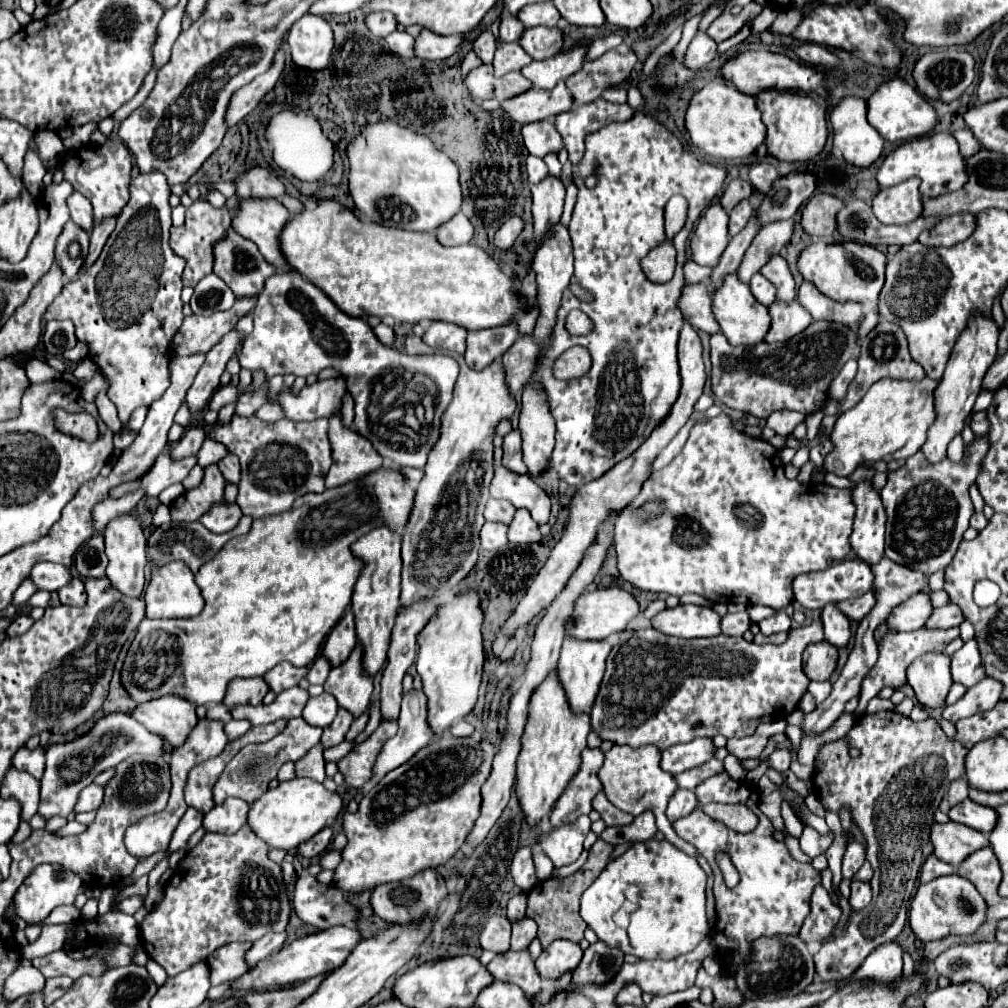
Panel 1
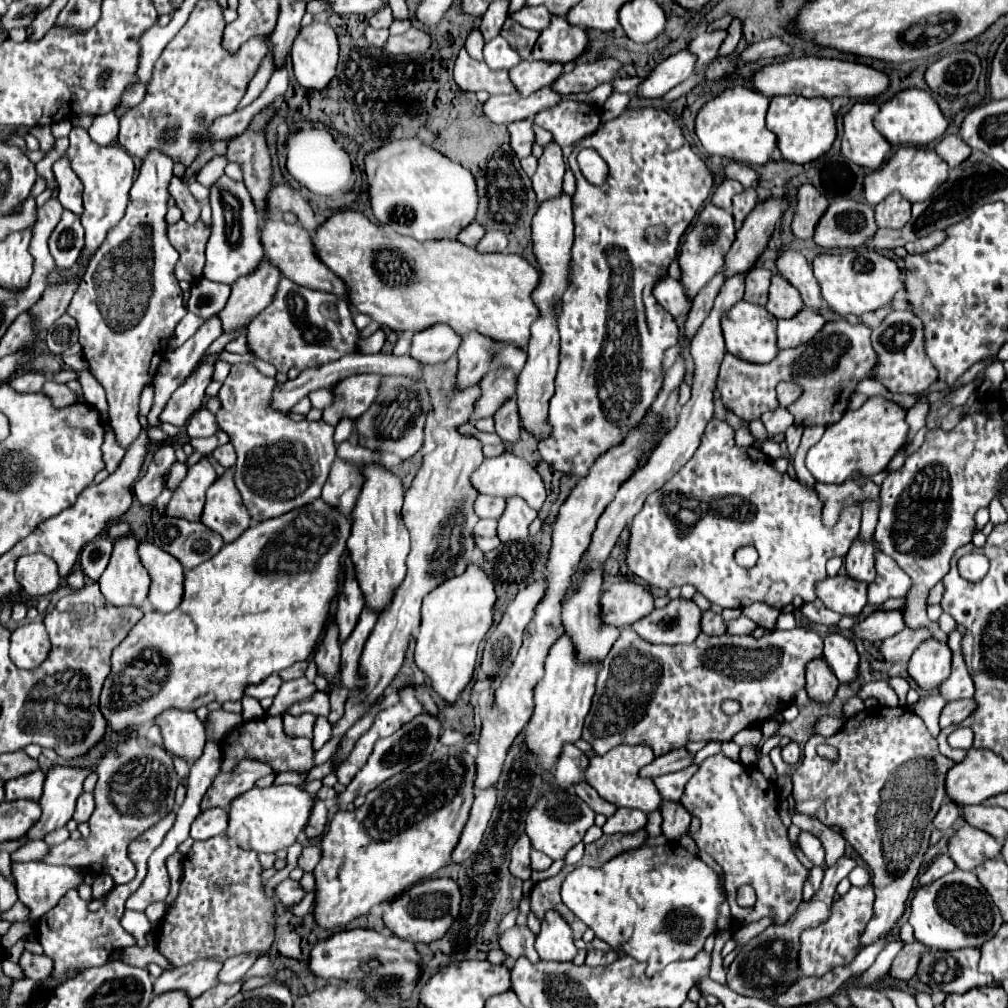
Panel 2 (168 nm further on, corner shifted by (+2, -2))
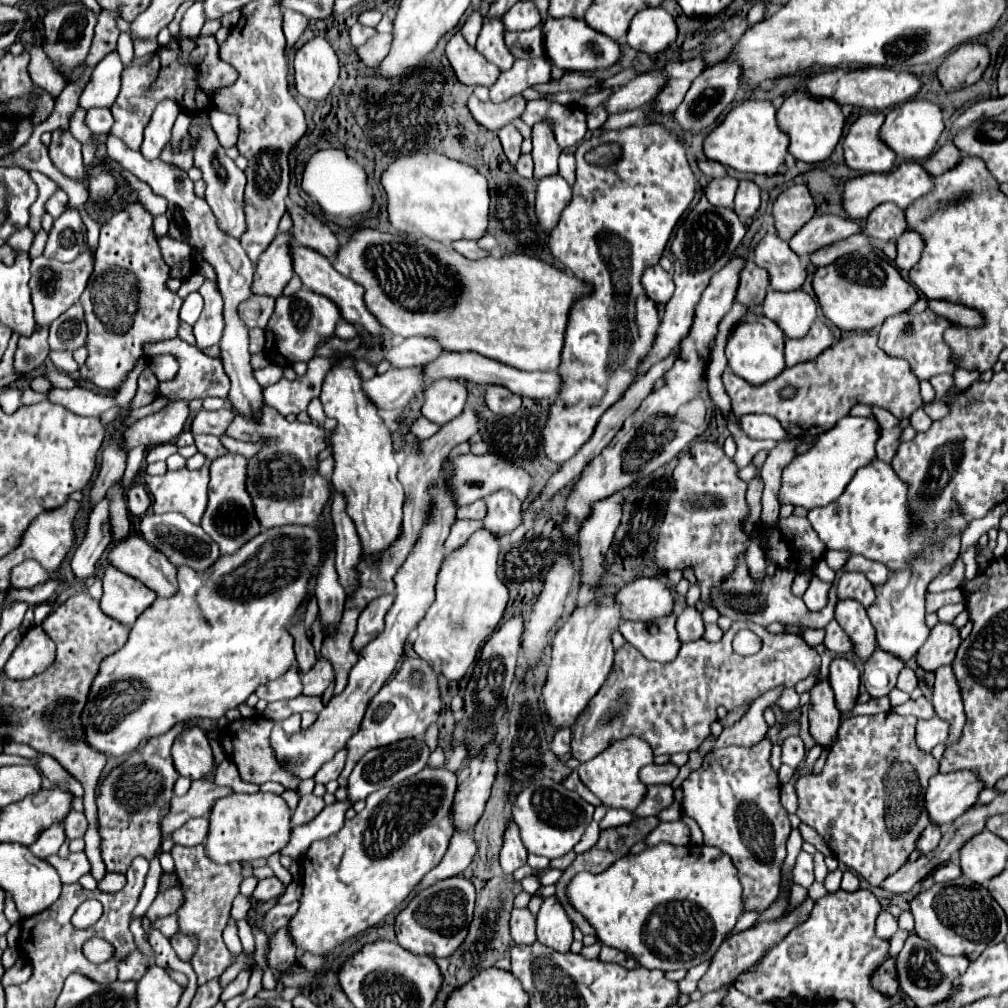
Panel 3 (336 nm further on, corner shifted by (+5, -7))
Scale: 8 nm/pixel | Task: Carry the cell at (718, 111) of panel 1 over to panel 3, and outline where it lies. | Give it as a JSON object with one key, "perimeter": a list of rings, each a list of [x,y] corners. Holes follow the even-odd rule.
{"perimeter":[[[744,100],[738,102],[704,138],[704,154],[706,158],[718,160],[738,172],[772,176],[788,154],[788,136],[778,130],[776,108],[768,100]]]}

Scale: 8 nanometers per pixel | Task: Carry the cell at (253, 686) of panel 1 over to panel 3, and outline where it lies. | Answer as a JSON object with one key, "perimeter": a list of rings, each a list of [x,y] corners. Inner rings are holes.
{"perimeter":[[[296,666],[292,670],[288,670],[284,676],[256,688],[256,696],[266,702],[292,700],[292,698],[300,696],[300,692],[302,692],[302,682],[300,682],[300,672],[296,670]]]}

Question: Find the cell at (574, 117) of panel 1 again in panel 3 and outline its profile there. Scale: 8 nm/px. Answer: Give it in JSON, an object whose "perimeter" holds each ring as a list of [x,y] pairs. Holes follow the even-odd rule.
{"perimeter":[[[528,100],[522,120],[528,126],[548,122],[554,130],[560,148],[574,148],[586,136],[586,114],[578,106],[564,106],[552,100]]]}

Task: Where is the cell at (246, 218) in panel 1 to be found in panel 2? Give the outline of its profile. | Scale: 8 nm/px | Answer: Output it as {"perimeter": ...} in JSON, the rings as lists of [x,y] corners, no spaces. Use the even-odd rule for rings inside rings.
{"perimeter":[[[267,221],[265,225],[261,225],[261,243],[263,243],[265,255],[271,259],[271,263],[277,265],[281,269],[281,273],[285,277],[289,277],[291,281],[295,281],[297,285],[317,289],[317,291],[327,291],[327,293],[333,293],[333,295],[347,299],[347,287],[345,287],[343,279],[337,277],[317,257],[315,247],[313,247],[313,239],[307,229],[303,229],[299,225],[287,225],[283,221]]]}

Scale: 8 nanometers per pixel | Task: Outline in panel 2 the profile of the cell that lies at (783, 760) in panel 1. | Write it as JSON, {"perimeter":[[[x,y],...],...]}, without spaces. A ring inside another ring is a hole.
{"perimeter":[[[791,741],[789,745],[785,745],[785,747],[781,749],[781,757],[783,757],[785,763],[799,763],[799,759],[801,759],[801,749],[799,749],[799,745],[797,745],[795,741]]]}

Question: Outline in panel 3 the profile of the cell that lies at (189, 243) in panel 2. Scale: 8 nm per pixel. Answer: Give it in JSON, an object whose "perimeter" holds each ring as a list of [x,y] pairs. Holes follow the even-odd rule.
{"perimeter":[[[162,236],[158,238],[162,256],[166,260],[166,264],[170,266],[170,278],[178,278],[178,280],[186,280],[194,274],[194,260],[192,260],[192,248],[186,242],[180,242],[172,236]]]}

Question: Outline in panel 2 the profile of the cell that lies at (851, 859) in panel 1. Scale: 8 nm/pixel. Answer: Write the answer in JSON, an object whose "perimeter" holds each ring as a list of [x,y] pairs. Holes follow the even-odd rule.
{"perimeter":[[[841,857],[833,867],[829,867],[825,871],[825,877],[823,877],[821,887],[815,893],[815,897],[809,899],[809,901],[803,901],[803,905],[799,905],[799,909],[791,915],[791,921],[787,921],[783,925],[771,925],[761,935],[753,937],[747,943],[747,947],[729,965],[729,969],[727,969],[727,987],[731,991],[739,993],[739,995],[761,997],[761,999],[779,995],[787,987],[791,987],[801,977],[801,971],[799,971],[799,965],[797,965],[797,951],[799,951],[801,931],[827,921],[827,917],[831,915],[829,907],[833,903],[835,887],[843,877],[847,877],[853,871],[855,865],[857,863],[851,857]]]}

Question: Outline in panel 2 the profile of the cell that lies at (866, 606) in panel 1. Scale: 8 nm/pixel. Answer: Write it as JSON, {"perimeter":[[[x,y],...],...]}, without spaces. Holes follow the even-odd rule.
{"perimeter":[[[823,601],[803,603],[803,605],[801,605],[801,615],[807,617],[811,623],[821,623],[821,625],[827,625],[827,627],[835,625],[835,623],[841,619],[841,615],[837,615],[837,613],[831,611],[831,609],[827,609],[827,607],[823,605]]]}

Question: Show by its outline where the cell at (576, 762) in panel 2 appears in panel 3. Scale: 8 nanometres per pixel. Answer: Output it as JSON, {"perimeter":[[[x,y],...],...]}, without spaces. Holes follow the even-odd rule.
{"perimeter":[[[558,730],[554,734],[554,740],[552,740],[552,752],[556,758],[564,756],[570,752],[570,742],[572,742],[572,732],[570,730]]]}

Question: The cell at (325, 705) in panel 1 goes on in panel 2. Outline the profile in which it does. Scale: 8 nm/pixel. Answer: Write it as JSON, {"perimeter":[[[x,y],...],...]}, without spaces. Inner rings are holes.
{"perimeter":[[[317,691],[315,695],[311,695],[305,701],[293,703],[287,713],[291,715],[301,715],[301,713],[313,713],[313,715],[329,715],[329,695],[325,691]]]}

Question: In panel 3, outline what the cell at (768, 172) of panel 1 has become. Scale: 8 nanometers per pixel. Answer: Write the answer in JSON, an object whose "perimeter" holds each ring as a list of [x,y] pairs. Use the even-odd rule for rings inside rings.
{"perimeter":[[[702,160],[702,162],[698,162],[698,166],[710,178],[724,178],[726,176],[726,168],[716,160]]]}

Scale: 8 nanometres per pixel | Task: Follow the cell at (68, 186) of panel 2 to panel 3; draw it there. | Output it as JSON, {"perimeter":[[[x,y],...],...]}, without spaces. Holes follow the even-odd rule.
{"perimeter":[[[54,130],[52,132],[52,142],[48,146],[52,164],[64,176],[68,176],[68,178],[72,178],[76,182],[84,182],[86,180],[80,146],[82,144],[70,132],[62,132],[62,130]]]}

